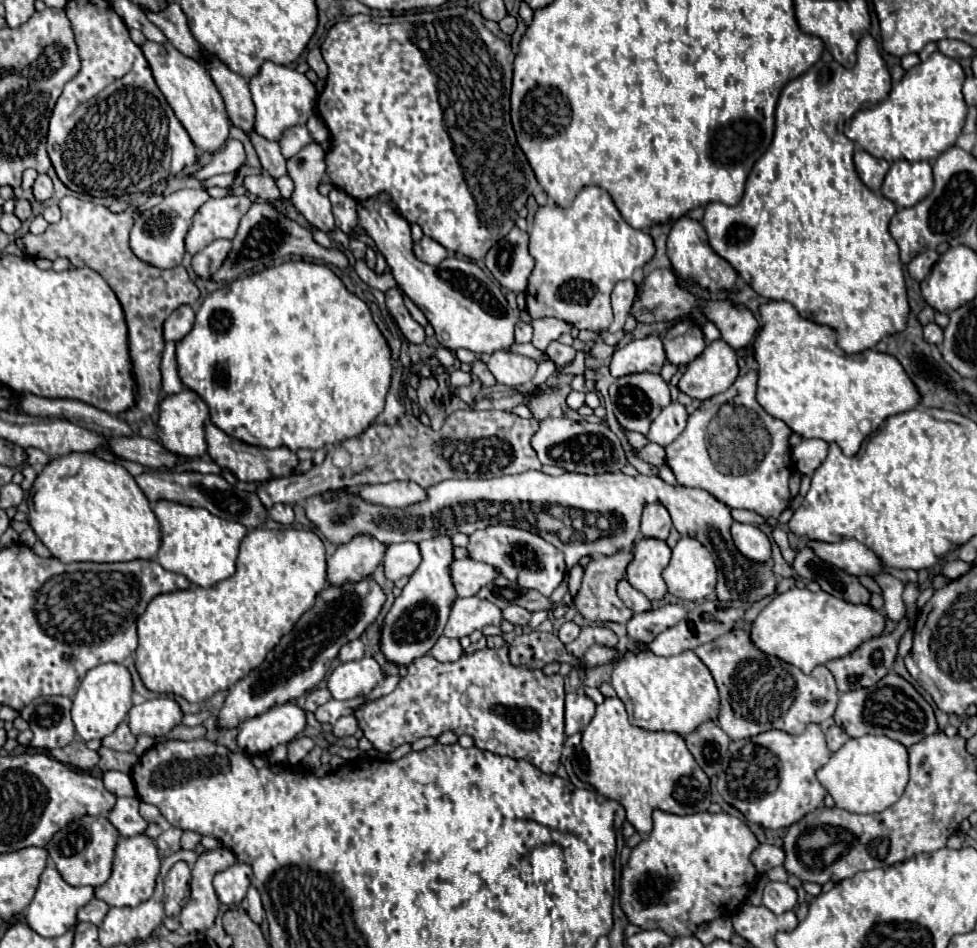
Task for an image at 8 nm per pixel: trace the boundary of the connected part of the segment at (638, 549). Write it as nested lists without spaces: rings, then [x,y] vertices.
[[[642,537],[632,545],[632,561],[626,567],[626,579],[650,601],[666,595],[666,583],[660,573],[668,565],[670,553],[666,541],[654,537]]]

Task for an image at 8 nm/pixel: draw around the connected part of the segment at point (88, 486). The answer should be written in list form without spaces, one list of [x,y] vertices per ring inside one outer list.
[[[68,453],[64,457],[56,457],[52,461],[48,461],[42,471],[38,473],[34,485],[32,485],[32,499],[28,503],[28,521],[34,529],[34,533],[38,535],[38,539],[52,551],[54,557],[58,557],[64,563],[72,563],[72,561],[94,561],[94,563],[114,563],[114,561],[132,561],[132,559],[154,559],[158,549],[160,549],[160,525],[158,519],[150,507],[150,501],[146,499],[146,495],[142,493],[142,489],[138,487],[138,483],[134,481],[134,477],[118,463],[112,461],[104,461],[92,453]]]

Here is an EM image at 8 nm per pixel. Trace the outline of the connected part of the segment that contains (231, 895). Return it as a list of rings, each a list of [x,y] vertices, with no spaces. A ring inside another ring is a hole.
[[[236,863],[232,867],[228,867],[226,871],[218,873],[214,877],[214,889],[220,897],[222,903],[226,905],[238,905],[244,897],[246,897],[246,891],[250,887],[250,875],[252,869],[248,865],[242,865],[242,863]]]

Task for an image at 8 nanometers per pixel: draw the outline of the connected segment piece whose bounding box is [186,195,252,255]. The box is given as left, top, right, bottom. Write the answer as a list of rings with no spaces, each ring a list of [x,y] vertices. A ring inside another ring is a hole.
[[[246,195],[206,201],[194,217],[194,225],[186,237],[186,251],[194,255],[216,239],[232,239],[250,205],[252,201]]]

